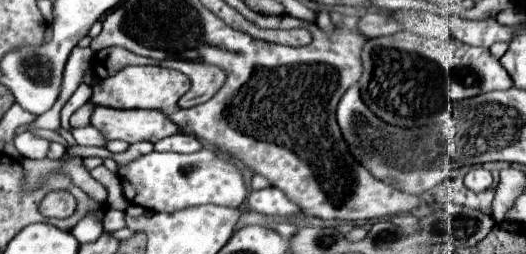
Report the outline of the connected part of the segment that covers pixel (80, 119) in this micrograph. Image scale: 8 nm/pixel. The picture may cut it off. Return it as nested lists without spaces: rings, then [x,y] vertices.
[[[86,105],[82,109],[78,109],[72,117],[70,117],[70,123],[74,127],[82,127],[82,125],[88,125],[88,119],[90,119],[90,113],[92,113],[92,105]]]

